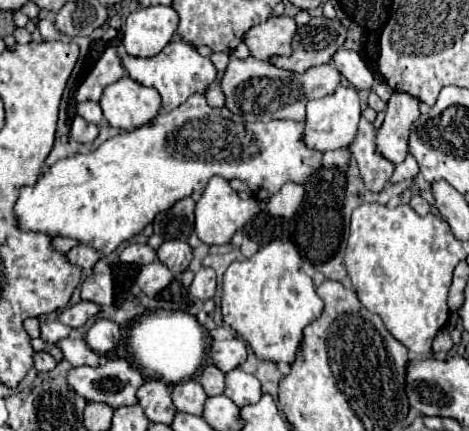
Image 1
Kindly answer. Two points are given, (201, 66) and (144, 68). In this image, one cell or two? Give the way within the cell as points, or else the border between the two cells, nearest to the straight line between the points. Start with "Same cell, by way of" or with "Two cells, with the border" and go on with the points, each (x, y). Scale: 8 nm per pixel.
Same cell, by way of (159, 63)

